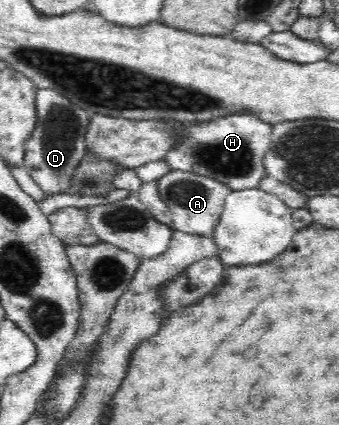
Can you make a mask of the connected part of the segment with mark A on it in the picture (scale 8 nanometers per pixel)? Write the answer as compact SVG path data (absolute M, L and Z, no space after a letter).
M185 169L171 170L157 181L157 188L162 202L171 212L175 230L210 238L213 238L215 228L221 219L225 199L233 190L218 178Z

